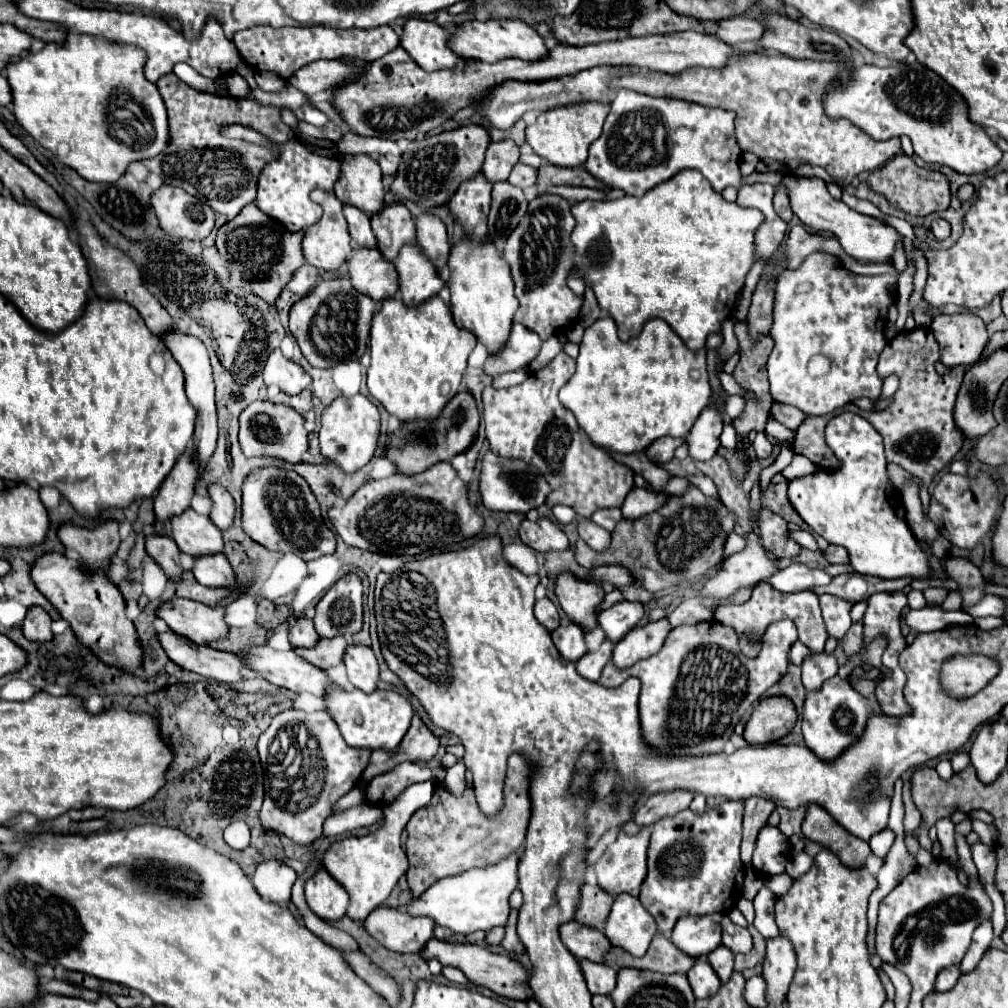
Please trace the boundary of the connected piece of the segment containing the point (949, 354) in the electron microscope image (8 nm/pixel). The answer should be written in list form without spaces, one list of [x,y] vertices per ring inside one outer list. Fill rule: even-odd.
[[[959,312],[959,314],[951,314],[951,316],[937,314],[937,316],[933,316],[931,330],[941,346],[941,362],[945,366],[957,366],[957,364],[971,366],[971,364],[975,364],[981,358],[981,352],[989,340],[985,322],[973,312]]]

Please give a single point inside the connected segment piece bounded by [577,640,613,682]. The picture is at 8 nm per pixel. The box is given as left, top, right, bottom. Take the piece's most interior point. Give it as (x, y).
(590, 666)

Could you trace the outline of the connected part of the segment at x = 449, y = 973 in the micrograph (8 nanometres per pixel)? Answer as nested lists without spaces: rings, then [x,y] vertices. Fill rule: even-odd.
[[[445,966],[441,972],[443,972],[443,976],[445,976],[449,982],[455,982],[455,984],[463,984],[463,986],[465,986],[465,984],[469,984],[467,976],[465,976],[465,974],[463,974],[459,968],[447,968],[447,966]]]

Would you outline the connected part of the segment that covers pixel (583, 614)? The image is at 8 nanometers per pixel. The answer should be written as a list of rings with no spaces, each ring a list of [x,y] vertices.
[[[561,572],[555,578],[555,596],[565,610],[565,614],[581,626],[595,628],[597,614],[595,608],[601,604],[605,592],[601,584],[593,580],[581,580],[571,572]]]

